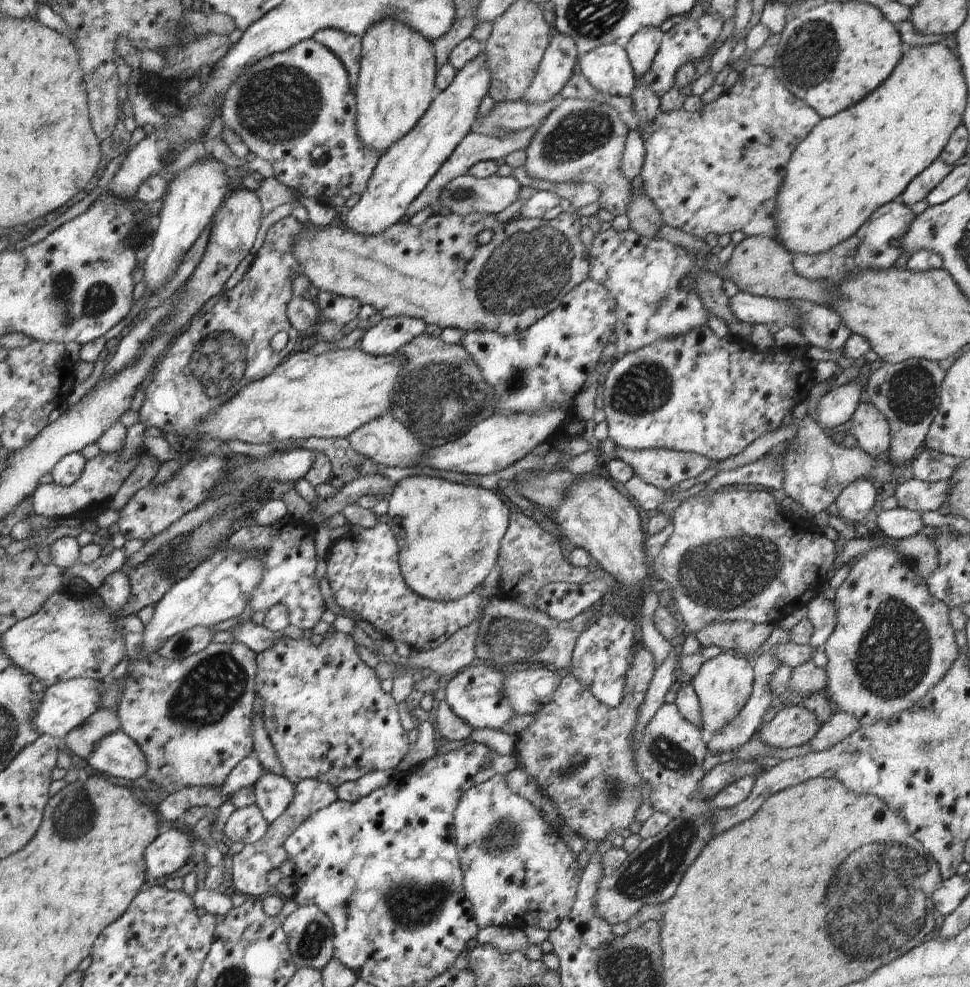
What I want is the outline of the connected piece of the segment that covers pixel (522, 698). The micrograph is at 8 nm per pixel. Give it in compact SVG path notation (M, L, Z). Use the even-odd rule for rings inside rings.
M549 667L514 671L505 676L505 695L518 715L536 714L549 704L562 673Z

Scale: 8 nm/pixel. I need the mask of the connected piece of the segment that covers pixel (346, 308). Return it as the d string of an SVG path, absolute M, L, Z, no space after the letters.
M315 291L318 298L318 306L323 319L332 324L338 323L344 326L359 316L361 302L352 297L343 297L332 291Z

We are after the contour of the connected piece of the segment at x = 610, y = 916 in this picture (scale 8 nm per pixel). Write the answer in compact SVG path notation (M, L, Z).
M711 806L703 815L689 819L672 819L660 833L642 839L639 846L628 855L628 858L617 868L617 871L610 876L603 876L597 884L598 890L594 902L598 914L606 919L606 922L613 925L618 922L628 922L643 906L661 905L668 902L676 894L676 889L686 869L690 868L702 849L710 844L713 819L710 819L709 816L712 811Z

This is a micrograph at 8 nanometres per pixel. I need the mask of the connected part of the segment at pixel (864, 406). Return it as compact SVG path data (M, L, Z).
M859 403L850 420L850 442L873 457L885 457L891 445L886 417L872 403Z

